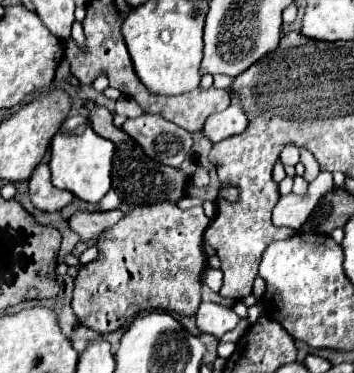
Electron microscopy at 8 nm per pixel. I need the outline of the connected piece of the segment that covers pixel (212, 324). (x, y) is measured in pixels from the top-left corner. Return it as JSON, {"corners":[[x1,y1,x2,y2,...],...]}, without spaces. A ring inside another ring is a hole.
{"corners":[[201,302,197,312,197,328,201,332,207,332,215,338,221,338,225,332,235,330,239,324,239,316,233,312,233,308,213,304,213,302]]}

